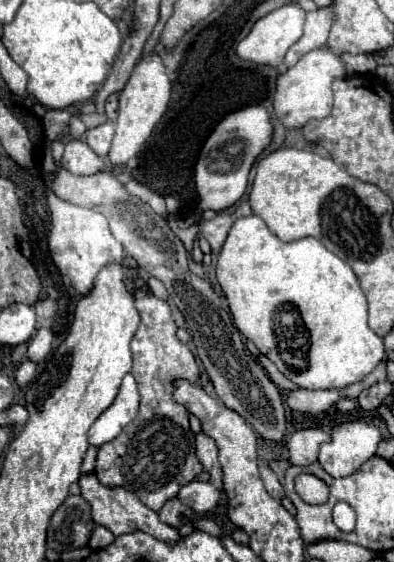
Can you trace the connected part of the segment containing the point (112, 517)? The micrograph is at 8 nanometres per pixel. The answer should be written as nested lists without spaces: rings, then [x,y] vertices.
[[[84,475],[84,477],[80,477],[78,483],[80,483],[80,487],[82,487],[84,499],[86,499],[86,501],[90,503],[90,507],[92,507],[92,519],[94,519],[94,523],[96,523],[96,525],[104,525],[106,529],[110,529],[114,537],[124,535],[124,533],[134,533],[134,531],[140,529],[140,531],[152,535],[154,539],[164,541],[164,543],[178,543],[178,541],[182,539],[182,535],[180,535],[178,529],[174,529],[174,527],[162,523],[162,521],[158,519],[158,513],[152,511],[152,509],[148,509],[146,505],[142,505],[134,493],[130,493],[130,491],[126,491],[126,489],[122,489],[122,487],[118,487],[118,489],[108,489],[108,487],[104,487],[104,485],[98,483],[96,475]]]

